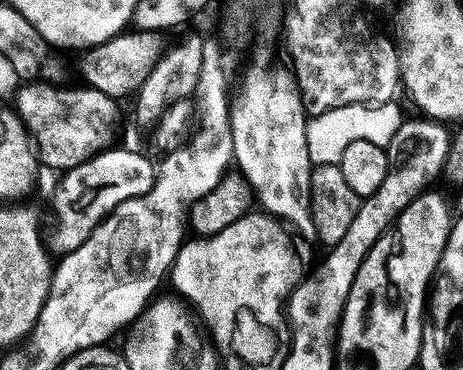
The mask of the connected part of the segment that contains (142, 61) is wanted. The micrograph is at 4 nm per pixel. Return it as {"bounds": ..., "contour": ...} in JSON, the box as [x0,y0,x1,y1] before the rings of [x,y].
{"bounds":[80,29,167,99],"contour":[[[137,29],[118,33],[107,43],[84,50],[80,54],[81,77],[85,80],[82,82],[88,88],[103,91],[103,95],[114,99],[134,94],[144,84],[147,75],[151,75],[155,63],[159,63],[161,54],[167,48],[167,41],[161,37],[164,36],[156,29]]]}

